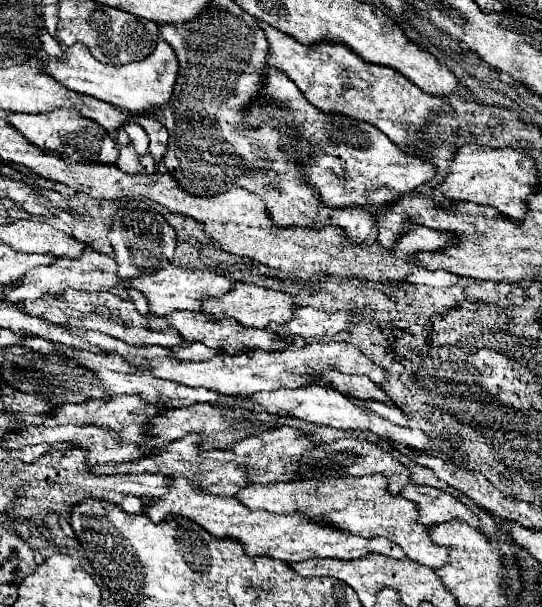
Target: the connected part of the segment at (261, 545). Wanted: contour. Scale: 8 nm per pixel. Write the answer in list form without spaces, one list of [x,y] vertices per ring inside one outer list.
[[[172,475],[172,491],[164,495],[164,499],[150,499],[150,505],[144,507],[144,515],[148,515],[154,523],[168,521],[172,517],[188,517],[194,519],[200,527],[210,531],[214,537],[230,537],[242,543],[244,551],[248,557],[272,557],[280,561],[306,561],[314,557],[334,557],[334,559],[360,559],[362,555],[370,553],[382,553],[394,559],[406,557],[404,551],[392,543],[390,539],[374,537],[374,539],[364,539],[358,535],[350,535],[344,531],[338,531],[334,527],[316,523],[308,519],[302,513],[292,513],[292,515],[274,515],[268,511],[250,511],[244,507],[240,501],[232,497],[214,497],[200,493],[192,481]]]

